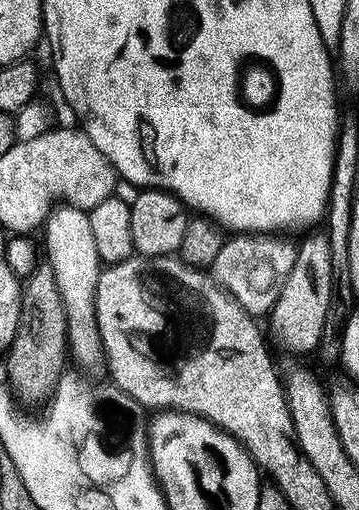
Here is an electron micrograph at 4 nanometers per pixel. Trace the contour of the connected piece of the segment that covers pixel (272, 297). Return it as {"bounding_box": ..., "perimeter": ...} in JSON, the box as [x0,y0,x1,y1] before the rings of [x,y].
{"bounding_box":[208,234,298,318],"perimeter":[[[234,234],[223,239],[219,253],[208,267],[209,275],[252,318],[265,317],[272,309],[298,253],[295,241],[282,234]]]}

